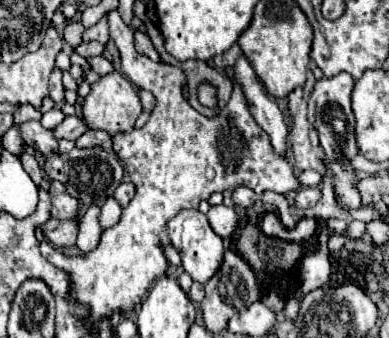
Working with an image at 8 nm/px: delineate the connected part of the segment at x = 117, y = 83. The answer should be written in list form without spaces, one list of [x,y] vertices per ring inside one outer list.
[[[110,72],[100,80],[96,80],[94,84],[90,84],[90,94],[84,98],[82,112],[90,128],[102,128],[110,134],[116,134],[116,132],[130,132],[134,128],[134,122],[142,114],[142,106],[132,82],[120,72]]]

